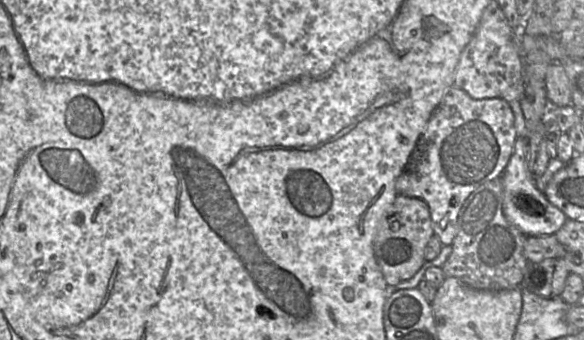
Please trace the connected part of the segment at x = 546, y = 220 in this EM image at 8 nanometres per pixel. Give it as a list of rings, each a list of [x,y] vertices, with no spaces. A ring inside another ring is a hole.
[[[517,137],[514,152],[502,175],[503,211],[507,220],[526,236],[547,236],[555,234],[567,221],[566,215],[551,204],[544,192],[536,186],[536,178],[528,166],[528,146],[526,140]]]

